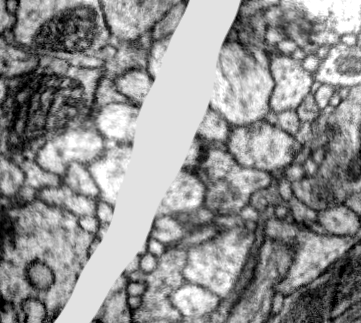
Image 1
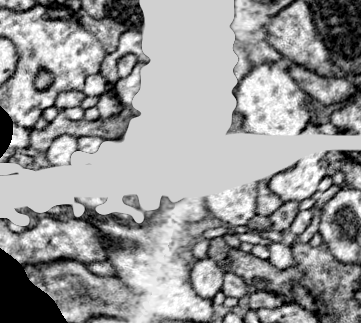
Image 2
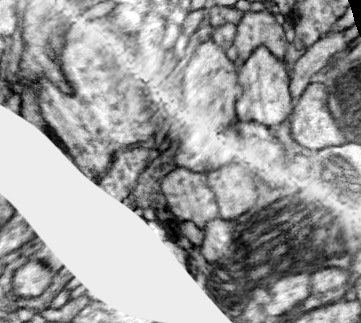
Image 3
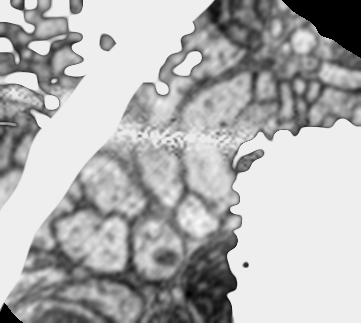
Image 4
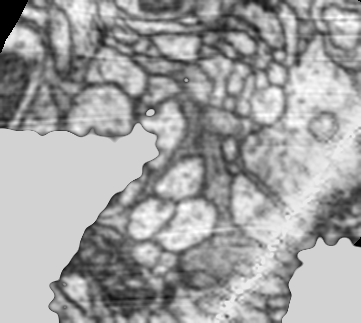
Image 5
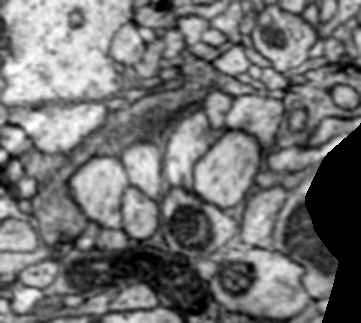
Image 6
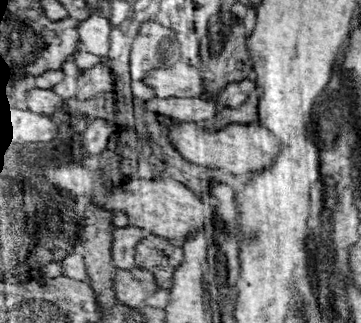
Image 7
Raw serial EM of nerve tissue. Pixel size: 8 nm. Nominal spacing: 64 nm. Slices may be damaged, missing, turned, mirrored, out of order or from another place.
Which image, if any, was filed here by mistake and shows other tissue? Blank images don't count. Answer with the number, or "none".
7

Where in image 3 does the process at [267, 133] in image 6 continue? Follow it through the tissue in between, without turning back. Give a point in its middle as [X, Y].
[263, 28]

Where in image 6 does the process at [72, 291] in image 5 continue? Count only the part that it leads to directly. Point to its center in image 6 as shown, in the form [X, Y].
[134, 297]

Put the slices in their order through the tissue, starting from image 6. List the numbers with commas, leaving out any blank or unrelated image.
6, 5, 4, 3, 2, 1

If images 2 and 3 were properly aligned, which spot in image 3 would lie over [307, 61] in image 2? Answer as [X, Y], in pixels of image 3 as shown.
[306, 98]

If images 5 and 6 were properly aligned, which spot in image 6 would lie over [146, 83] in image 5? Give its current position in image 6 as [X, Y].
[228, 103]

